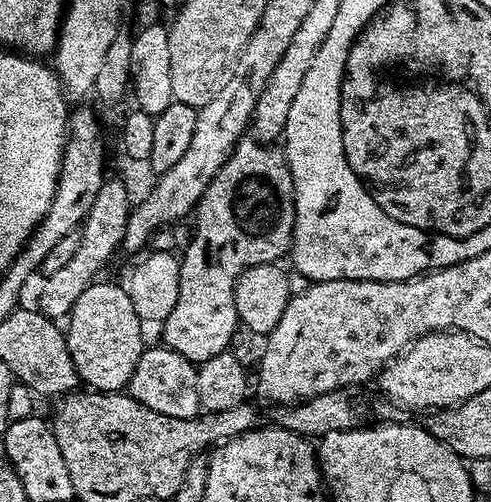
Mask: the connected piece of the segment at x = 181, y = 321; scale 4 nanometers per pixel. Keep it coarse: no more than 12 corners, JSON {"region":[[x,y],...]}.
{"region":[[244,138],[195,205],[162,347],[232,347],[235,283],[290,253],[295,187]]}

